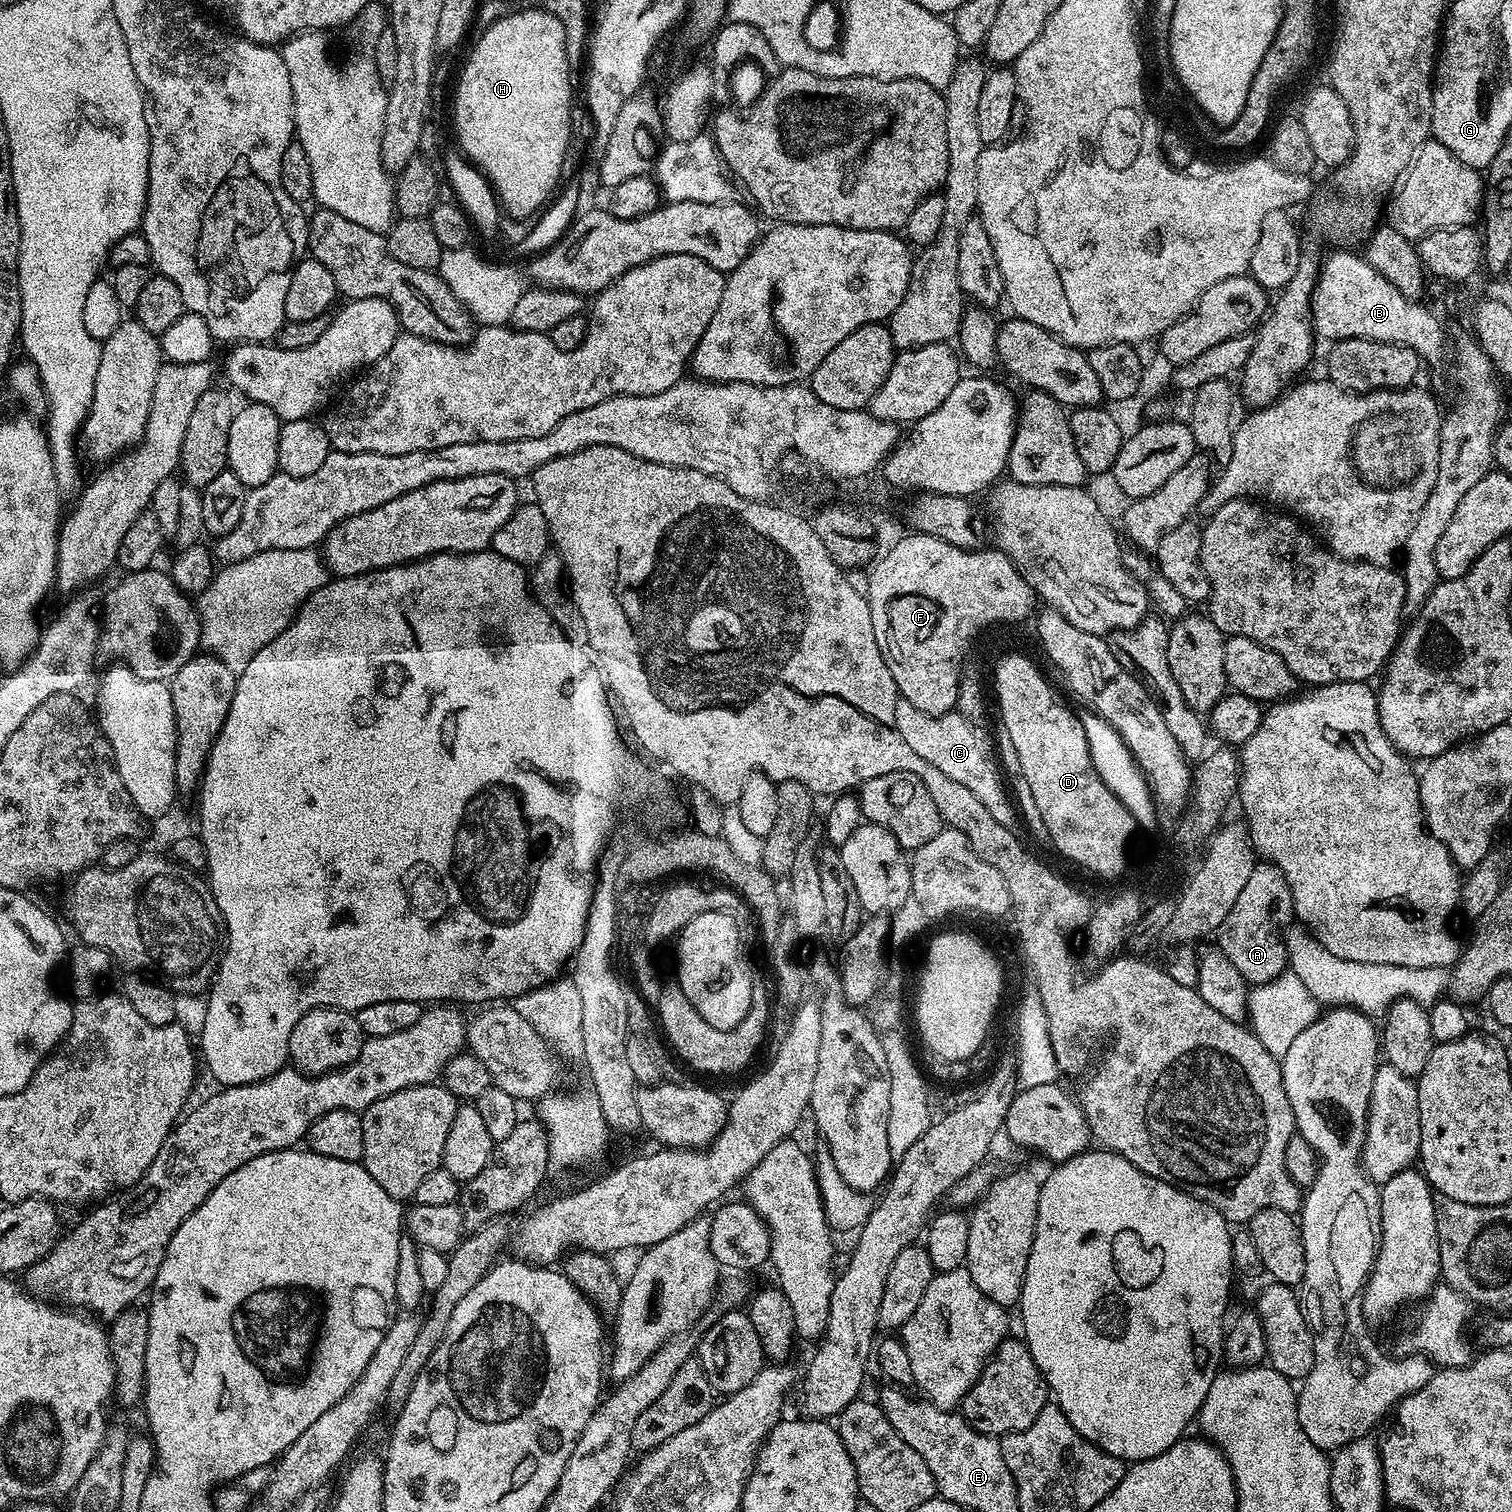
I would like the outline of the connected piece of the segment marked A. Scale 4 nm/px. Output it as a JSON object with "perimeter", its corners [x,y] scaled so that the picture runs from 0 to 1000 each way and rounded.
{"perimeter":[[[838,570],[831,571],[824,586],[819,591],[819,597],[803,618],[804,624],[816,636],[819,644],[825,652],[837,651],[853,642],[852,626],[848,617],[855,610],[854,592],[851,581]]]}

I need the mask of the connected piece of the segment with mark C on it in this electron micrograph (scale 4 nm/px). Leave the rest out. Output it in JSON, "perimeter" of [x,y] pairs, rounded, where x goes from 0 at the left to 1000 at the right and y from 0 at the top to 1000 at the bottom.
{"perimeter":[[[593,462],[591,467],[591,480],[594,485],[597,485],[597,491],[599,491],[599,493],[602,493],[602,496],[604,496],[607,501],[615,504],[615,507],[623,509],[623,512],[628,515],[631,515],[631,517],[639,520],[639,522],[642,522],[644,528],[647,528],[647,530],[649,530],[649,533],[655,536],[655,540],[661,545],[671,546],[673,537],[665,523],[665,519],[657,502],[657,495],[656,497],[653,495],[653,491],[646,485],[643,478],[641,474],[635,474],[632,470],[622,474],[616,474],[607,470],[607,467],[602,467],[602,464],[597,462]]]}

